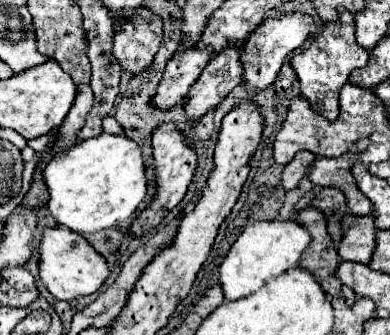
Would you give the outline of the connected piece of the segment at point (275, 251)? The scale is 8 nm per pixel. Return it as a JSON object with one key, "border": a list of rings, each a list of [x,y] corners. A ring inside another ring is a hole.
{"border":[[[275,219],[275,221],[257,221],[247,225],[237,241],[231,245],[225,261],[219,267],[219,281],[223,285],[223,293],[227,299],[235,301],[251,295],[263,283],[275,279],[279,273],[297,267],[303,249],[307,249],[311,241],[311,233],[299,225],[295,219]]]}

